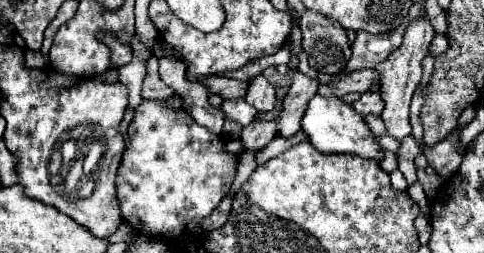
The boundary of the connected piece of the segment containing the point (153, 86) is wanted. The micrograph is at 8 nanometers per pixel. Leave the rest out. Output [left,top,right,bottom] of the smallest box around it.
[141,61,173,99]

